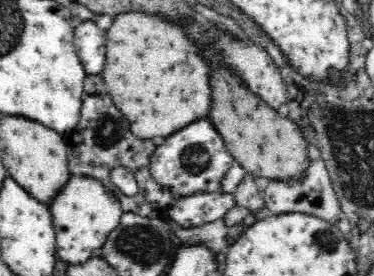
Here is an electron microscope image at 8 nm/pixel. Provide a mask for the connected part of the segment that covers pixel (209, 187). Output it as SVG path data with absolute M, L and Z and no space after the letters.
M207 118L159 140L149 156L148 166L153 181L169 191L172 201L179 201L181 197L191 197L197 193L223 193L221 181L234 163L222 137Z

